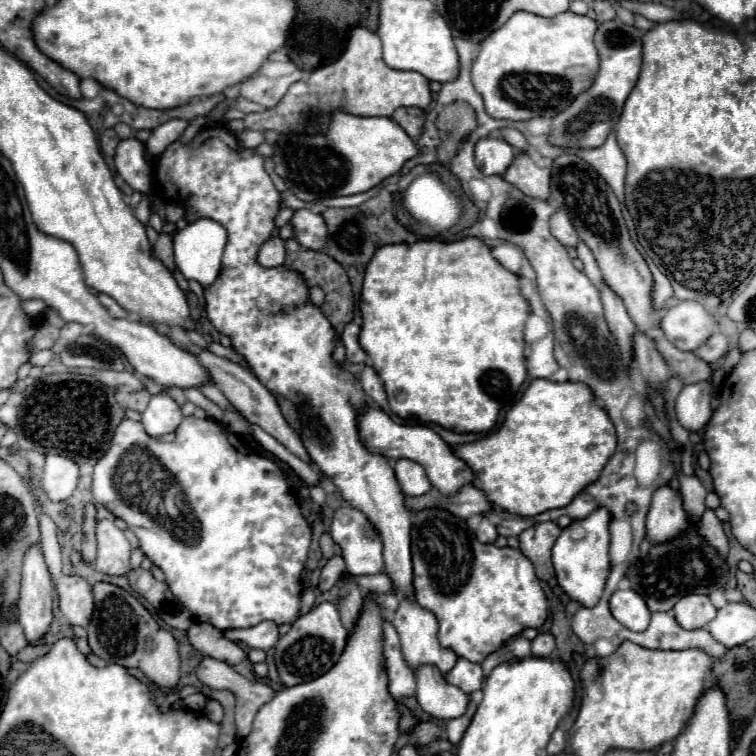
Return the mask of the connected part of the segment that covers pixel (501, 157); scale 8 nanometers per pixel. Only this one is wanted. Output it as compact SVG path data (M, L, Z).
M482 138L474 146L476 166L482 174L504 174L504 170L512 164L514 148L502 138Z

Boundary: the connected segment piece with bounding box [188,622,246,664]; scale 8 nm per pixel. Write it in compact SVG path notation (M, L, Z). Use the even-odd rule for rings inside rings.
M192 624L188 630L188 638L196 650L220 662L240 664L246 658L244 650L236 642L222 638L220 630L216 630L212 624Z

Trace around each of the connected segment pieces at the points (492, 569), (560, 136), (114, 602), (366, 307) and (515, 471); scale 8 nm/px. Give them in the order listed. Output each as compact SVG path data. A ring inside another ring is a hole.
M424 508L412 514L412 566L414 566L414 596L416 602L434 612L440 630L438 640L444 648L452 648L458 656L482 662L488 654L498 650L508 638L520 634L524 628L540 628L548 618L548 600L534 574L534 566L520 550L498 548L476 540L464 518L458 518L442 508Z
M618 18L598 26L594 42L600 54L600 70L596 74L594 84L586 92L582 92L568 110L554 116L552 130L550 130L550 142L554 146L596 148L604 144L608 132L616 126L622 114L622 106L630 90L638 80L640 64L642 64L642 34L644 34L642 30L628 26Z
M98 582L94 586L94 616L88 624L88 644L92 654L104 662L140 668L162 688L174 688L180 678L180 654L174 636L164 630L150 612L126 590Z
M464 238L458 242L440 242L440 240L420 240L416 244L392 244L382 246L370 264L366 266L364 274L364 286L360 296L360 312L362 312L362 332L360 332L360 346L372 360L372 368L378 372L378 376L384 382L388 404L394 414L398 414L402 420L418 418L420 422L428 424L440 424L446 430L466 434L466 432L490 432L502 410L512 406L516 402L516 394L520 386L526 380L526 358L524 358L524 322L530 314L530 306L526 298L520 292L518 276L508 272L498 260L490 254L490 248L478 240L478 238Z
M538 378L530 382L524 396L508 410L502 426L494 434L456 446L454 452L472 468L472 472L478 476L474 478L474 486L484 490L496 508L518 516L536 516L552 508L568 506L568 502L572 502L572 498L584 490L588 482L596 482L600 470L616 452L616 430L606 410L598 406L588 384Z

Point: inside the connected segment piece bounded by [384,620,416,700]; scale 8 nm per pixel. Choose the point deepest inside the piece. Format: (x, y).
(401, 681)

